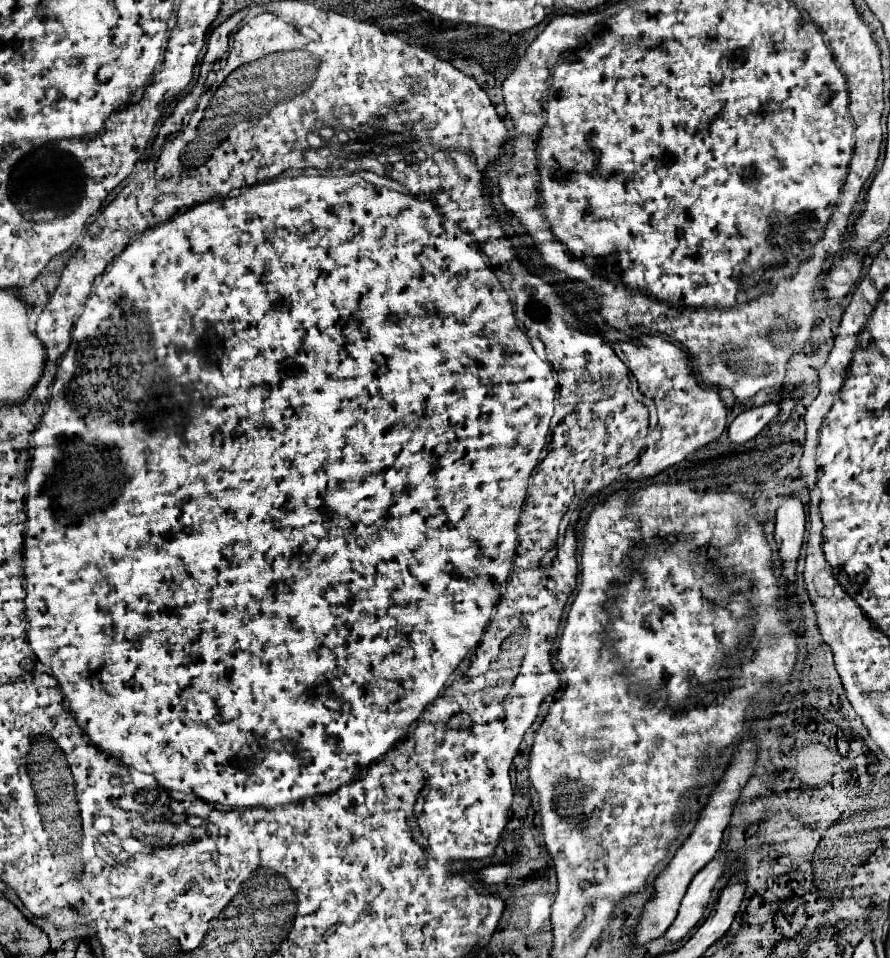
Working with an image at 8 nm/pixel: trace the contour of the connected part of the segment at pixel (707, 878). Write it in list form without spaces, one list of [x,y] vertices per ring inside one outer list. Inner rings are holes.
[[[715,858],[699,874],[695,874],[695,878],[691,880],[691,884],[687,888],[687,894],[681,902],[681,908],[679,908],[679,914],[677,914],[675,922],[665,932],[667,940],[679,942],[691,932],[691,928],[697,926],[697,922],[703,918],[703,912],[709,904],[713,886],[721,878],[723,866],[725,866],[725,858]]]

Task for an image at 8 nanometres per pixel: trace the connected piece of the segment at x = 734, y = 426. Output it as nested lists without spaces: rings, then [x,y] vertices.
[[[765,404],[765,406],[745,410],[729,424],[729,430],[727,430],[729,440],[735,444],[745,444],[747,440],[755,438],[765,428],[765,424],[777,414],[779,414],[777,404]]]

